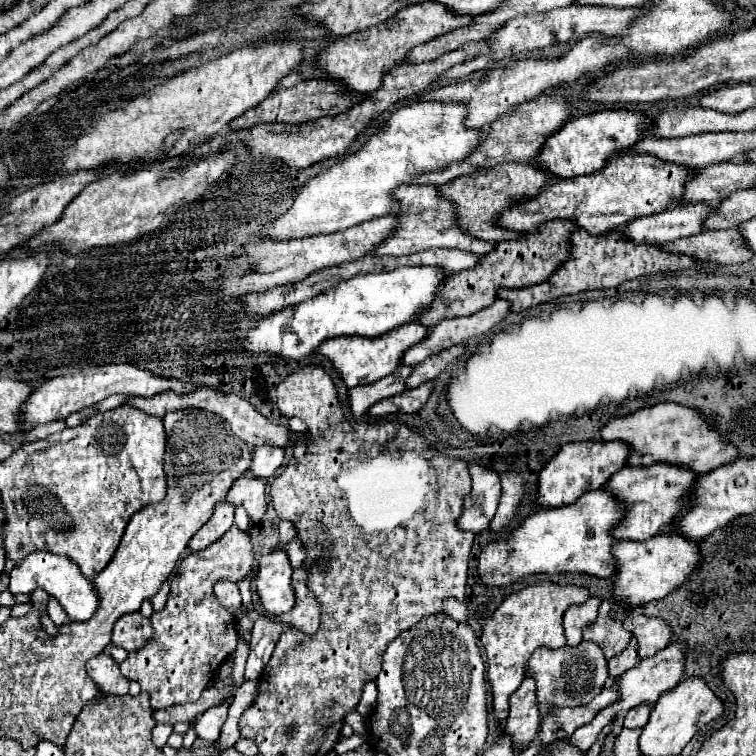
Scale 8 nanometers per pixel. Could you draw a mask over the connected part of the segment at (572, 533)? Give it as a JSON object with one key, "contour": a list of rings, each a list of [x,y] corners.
{"contour":[[[602,488],[594,492],[586,492],[576,502],[560,508],[540,508],[536,514],[528,516],[524,524],[516,528],[508,540],[492,542],[482,550],[478,558],[480,580],[486,586],[506,586],[534,572],[548,572],[548,574],[586,572],[600,578],[614,578],[614,574],[618,574],[618,568],[616,568],[618,562],[614,562],[614,554],[612,554],[612,546],[616,542],[614,538],[610,538],[610,526],[614,526],[618,518],[622,518],[622,510],[618,510],[618,502],[614,502],[614,498],[610,498],[610,494],[606,494],[606,490]]]}

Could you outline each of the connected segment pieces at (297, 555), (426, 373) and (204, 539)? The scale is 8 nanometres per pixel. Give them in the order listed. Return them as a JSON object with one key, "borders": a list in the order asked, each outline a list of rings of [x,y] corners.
{"borders":[[[[294,536],[290,542],[286,542],[286,544],[280,544],[280,546],[276,546],[276,550],[286,550],[288,552],[288,556],[290,556],[290,564],[294,566],[294,568],[300,568],[302,566],[302,562],[304,562],[304,558],[306,558],[306,546],[302,546],[302,542],[298,542],[298,536]]],[[[458,344],[458,346],[452,346],[452,348],[448,348],[448,350],[442,350],[440,354],[436,354],[436,356],[430,356],[428,360],[424,360],[424,362],[420,362],[418,366],[414,366],[414,372],[408,376],[408,380],[406,380],[406,386],[408,388],[416,388],[416,386],[420,386],[420,384],[424,384],[424,382],[428,382],[428,380],[434,380],[434,378],[438,378],[444,370],[446,370],[446,366],[448,364],[452,364],[458,356],[462,356],[466,352],[466,346],[464,344]]],[[[230,502],[218,504],[214,508],[212,518],[188,542],[188,548],[192,548],[192,550],[204,550],[212,542],[216,542],[224,532],[228,532],[232,524],[234,524],[234,506],[230,506]]]]}

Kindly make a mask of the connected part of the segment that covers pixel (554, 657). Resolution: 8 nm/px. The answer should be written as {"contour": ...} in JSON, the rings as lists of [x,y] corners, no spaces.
{"contour":[[[582,642],[576,648],[562,646],[558,650],[546,650],[546,646],[540,646],[532,654],[532,658],[526,666],[526,674],[534,676],[540,712],[546,714],[548,704],[554,704],[558,708],[564,708],[564,706],[574,708],[574,706],[586,704],[590,698],[594,698],[608,678],[608,666],[606,666],[602,648],[594,642]]]}

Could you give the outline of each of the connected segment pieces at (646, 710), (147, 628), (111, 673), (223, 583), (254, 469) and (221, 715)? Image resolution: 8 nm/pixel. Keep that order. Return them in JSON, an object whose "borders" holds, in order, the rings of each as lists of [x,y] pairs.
{"borders":[[[[636,706],[634,710],[628,710],[624,716],[624,726],[626,728],[642,728],[648,722],[650,716],[650,706]]],[[[130,612],[114,624],[112,644],[124,648],[126,652],[132,652],[146,646],[152,636],[154,628],[150,626],[150,618],[142,616],[140,612]]],[[[96,654],[86,662],[86,670],[96,686],[106,694],[128,694],[130,682],[122,676],[118,664],[108,654]]],[[[218,580],[218,582],[214,584],[214,594],[216,594],[218,602],[220,602],[226,610],[230,610],[232,614],[238,610],[238,606],[240,606],[240,602],[242,602],[240,592],[238,592],[238,586],[236,586],[234,582],[230,582],[230,580]]],[[[258,446],[252,450],[254,460],[250,466],[250,474],[258,478],[272,478],[278,468],[284,464],[284,448],[278,446]]],[[[224,702],[220,706],[212,706],[200,718],[196,718],[194,730],[196,730],[198,738],[202,738],[206,742],[218,740],[222,724],[226,722],[226,716],[228,716],[228,706],[230,706],[230,702]]]]}

